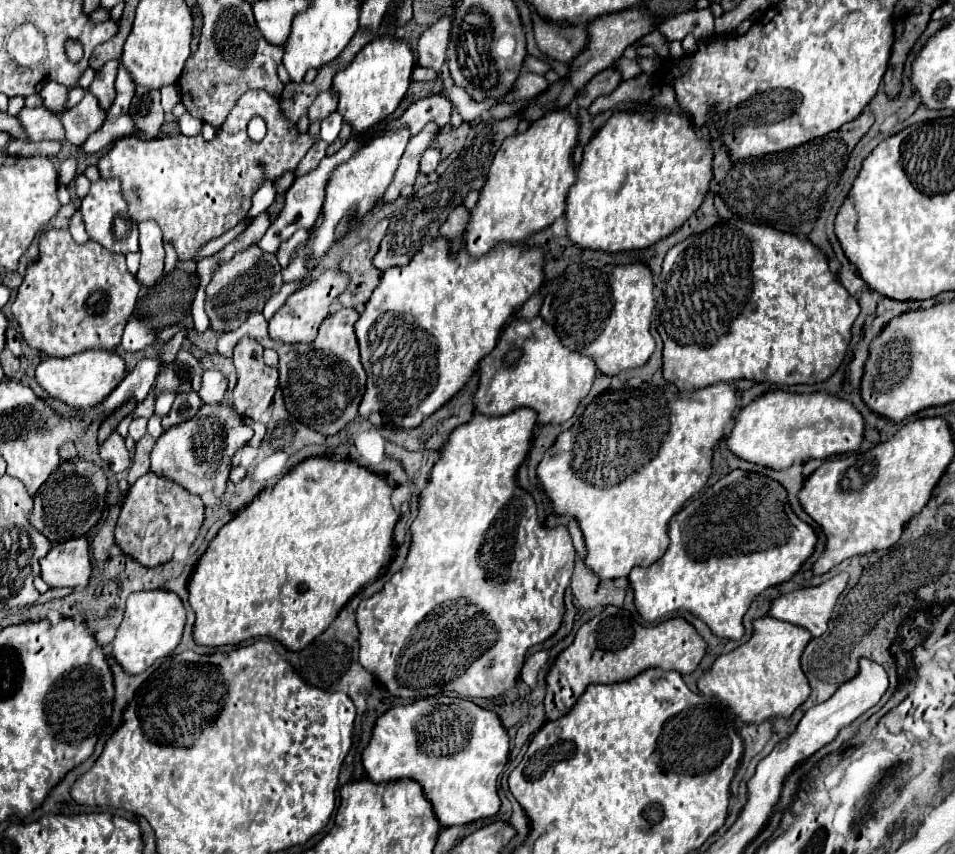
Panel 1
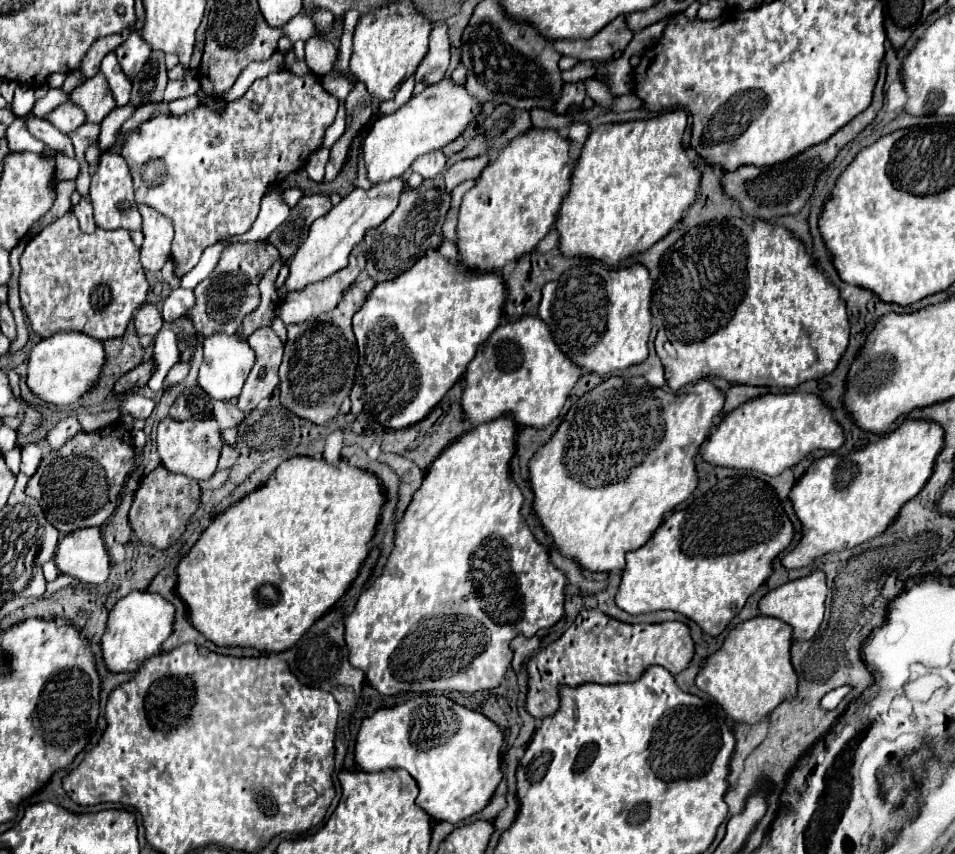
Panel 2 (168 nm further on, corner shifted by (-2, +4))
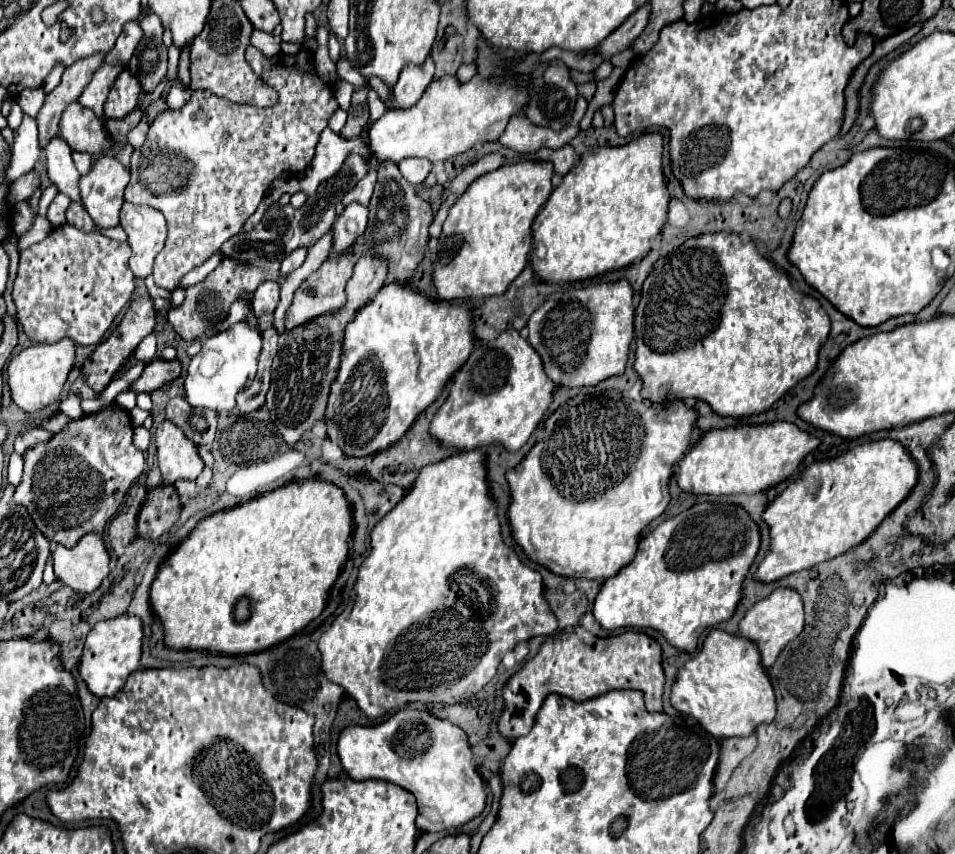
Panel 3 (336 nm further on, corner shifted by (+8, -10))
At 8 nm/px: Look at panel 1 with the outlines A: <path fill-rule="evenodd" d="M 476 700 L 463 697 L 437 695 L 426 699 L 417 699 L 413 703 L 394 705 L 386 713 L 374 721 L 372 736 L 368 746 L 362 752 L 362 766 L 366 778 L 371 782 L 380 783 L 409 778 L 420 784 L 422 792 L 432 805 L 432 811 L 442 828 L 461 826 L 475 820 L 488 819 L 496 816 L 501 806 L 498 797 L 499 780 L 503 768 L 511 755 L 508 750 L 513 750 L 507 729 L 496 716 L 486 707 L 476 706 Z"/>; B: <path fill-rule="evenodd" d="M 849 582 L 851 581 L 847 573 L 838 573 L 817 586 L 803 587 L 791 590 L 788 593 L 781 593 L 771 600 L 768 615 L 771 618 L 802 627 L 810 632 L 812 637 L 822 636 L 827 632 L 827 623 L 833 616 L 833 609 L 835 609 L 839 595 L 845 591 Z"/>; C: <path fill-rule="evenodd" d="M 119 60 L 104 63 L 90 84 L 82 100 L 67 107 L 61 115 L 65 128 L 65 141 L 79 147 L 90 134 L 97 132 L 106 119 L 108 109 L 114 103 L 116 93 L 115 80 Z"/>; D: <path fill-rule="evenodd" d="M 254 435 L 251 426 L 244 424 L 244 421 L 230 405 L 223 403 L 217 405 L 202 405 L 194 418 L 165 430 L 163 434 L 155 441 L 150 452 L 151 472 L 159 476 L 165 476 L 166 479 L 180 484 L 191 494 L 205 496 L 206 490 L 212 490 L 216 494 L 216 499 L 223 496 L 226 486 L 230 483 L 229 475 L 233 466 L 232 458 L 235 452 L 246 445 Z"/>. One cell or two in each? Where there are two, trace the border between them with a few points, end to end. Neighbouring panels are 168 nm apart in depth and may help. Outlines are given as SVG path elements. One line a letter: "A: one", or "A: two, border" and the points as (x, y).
A: one
B: one
C: two, border (88, 91), (97, 101), (106, 111)
D: one

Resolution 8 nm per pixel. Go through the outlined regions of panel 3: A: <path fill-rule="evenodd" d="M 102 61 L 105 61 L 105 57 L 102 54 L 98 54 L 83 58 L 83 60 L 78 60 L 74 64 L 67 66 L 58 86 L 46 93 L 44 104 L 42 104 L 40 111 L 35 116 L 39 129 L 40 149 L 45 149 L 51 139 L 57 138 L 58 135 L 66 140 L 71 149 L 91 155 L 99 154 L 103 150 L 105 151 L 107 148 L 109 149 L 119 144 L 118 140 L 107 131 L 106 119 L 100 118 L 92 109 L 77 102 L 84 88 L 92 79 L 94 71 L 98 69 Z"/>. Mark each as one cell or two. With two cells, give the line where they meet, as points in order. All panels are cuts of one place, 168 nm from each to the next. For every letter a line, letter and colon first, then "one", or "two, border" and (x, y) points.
A: two, border (76, 101), (62, 112), (58, 128), (59, 134)

